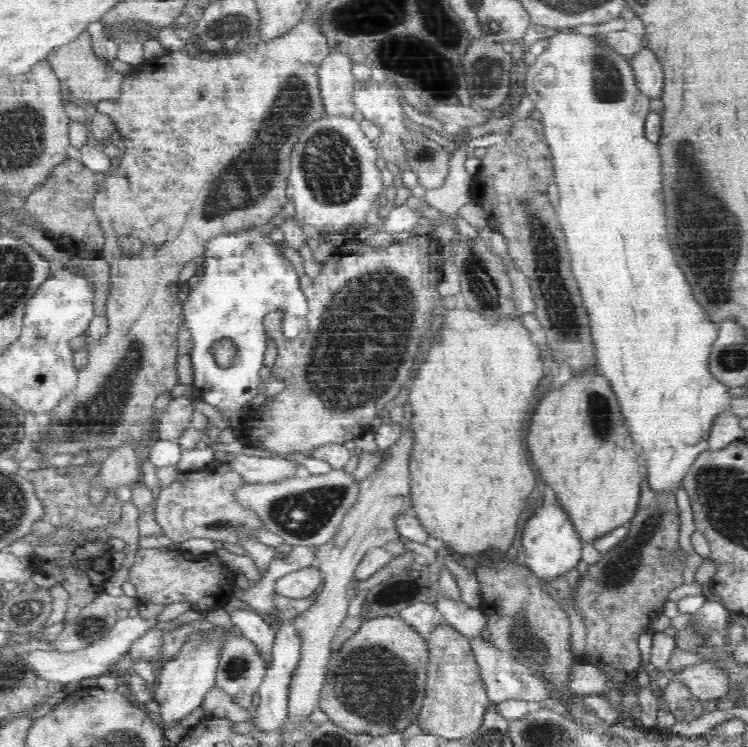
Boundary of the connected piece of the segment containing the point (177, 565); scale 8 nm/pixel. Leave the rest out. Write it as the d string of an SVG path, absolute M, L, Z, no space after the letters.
M138 548L127 582L136 587L138 604L162 604L165 607L174 602L188 602L192 609L207 613L222 608L232 597L235 587L234 573L218 559L215 552L195 555L186 551L182 556L158 548Z

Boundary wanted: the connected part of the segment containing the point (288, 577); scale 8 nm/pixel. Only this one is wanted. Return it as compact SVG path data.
M313 565L281 576L276 580L273 588L277 596L308 598L320 588L322 578L321 572Z

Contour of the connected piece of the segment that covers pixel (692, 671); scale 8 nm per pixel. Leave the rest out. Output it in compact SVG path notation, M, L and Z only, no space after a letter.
M698 662L693 666L686 666L680 672L670 673L671 680L682 683L688 691L699 699L719 699L732 693L727 673L722 673L718 666L710 663Z

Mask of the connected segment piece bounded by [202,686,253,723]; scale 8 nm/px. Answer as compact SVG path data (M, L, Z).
M214 686L211 692L204 698L202 704L205 718L227 718L232 722L252 722L252 709L244 709L234 703L228 694L225 694L219 687Z

